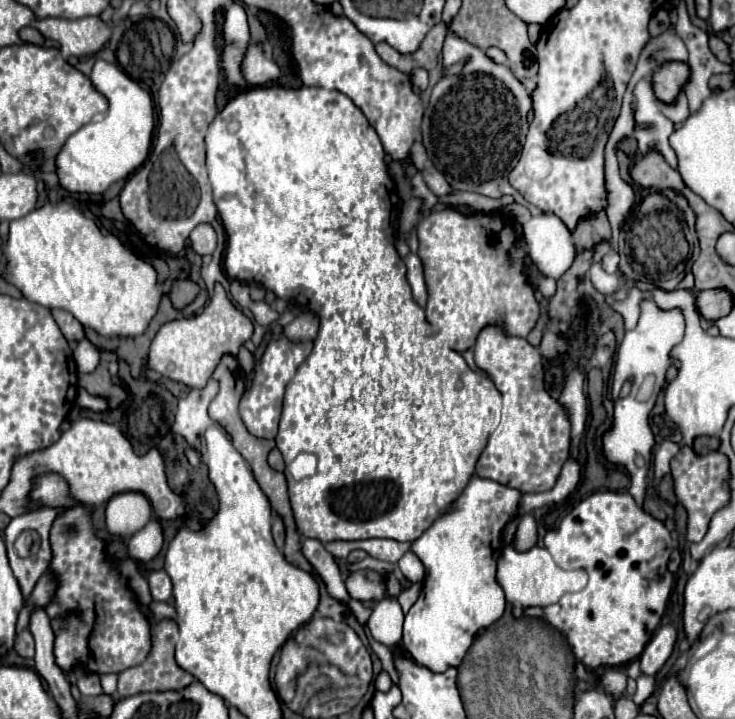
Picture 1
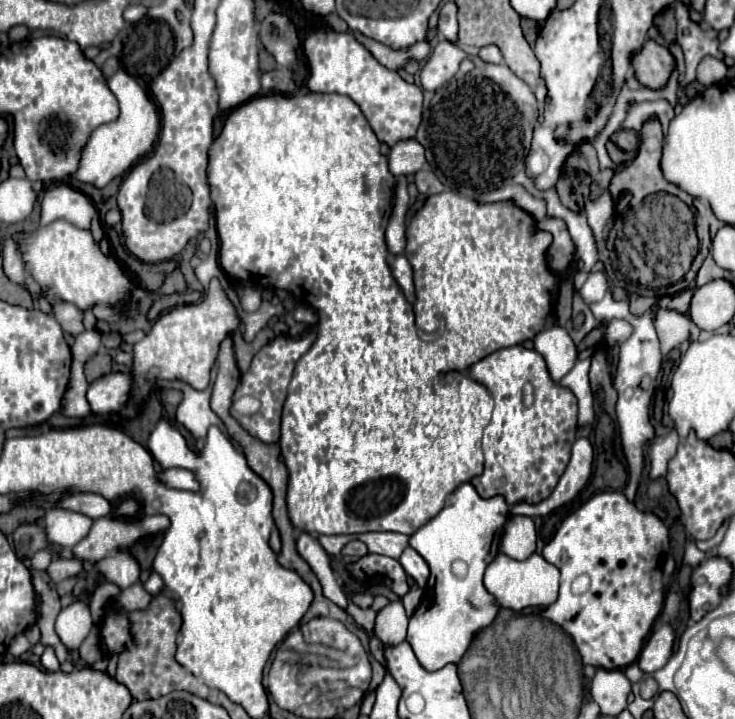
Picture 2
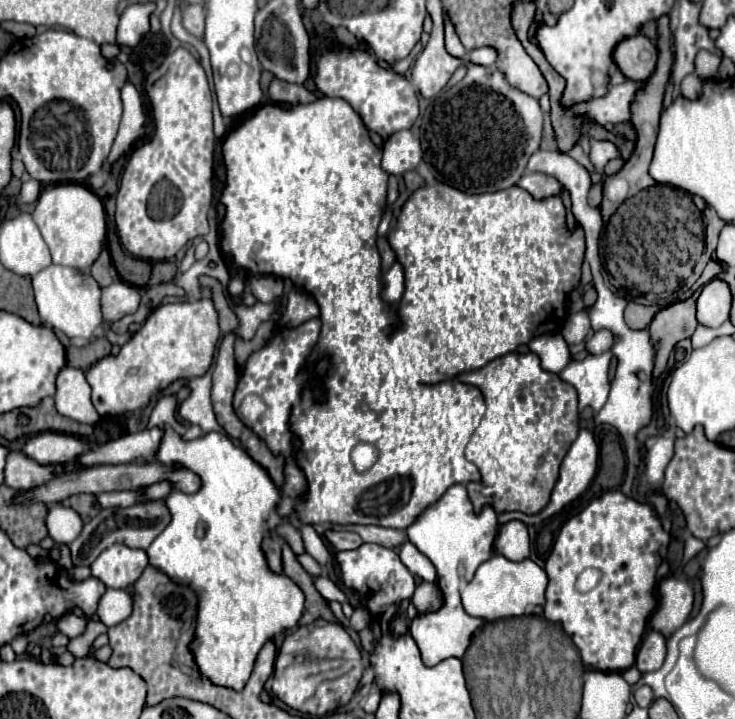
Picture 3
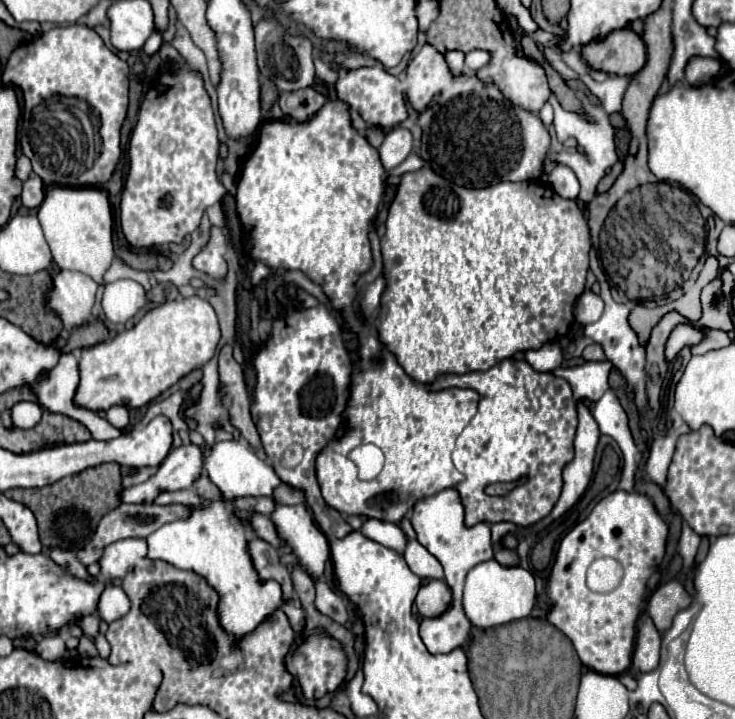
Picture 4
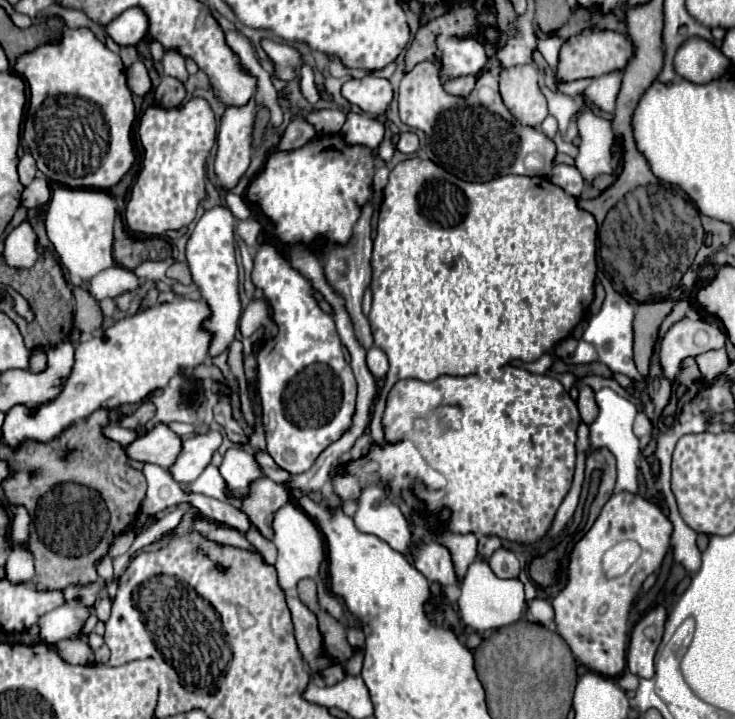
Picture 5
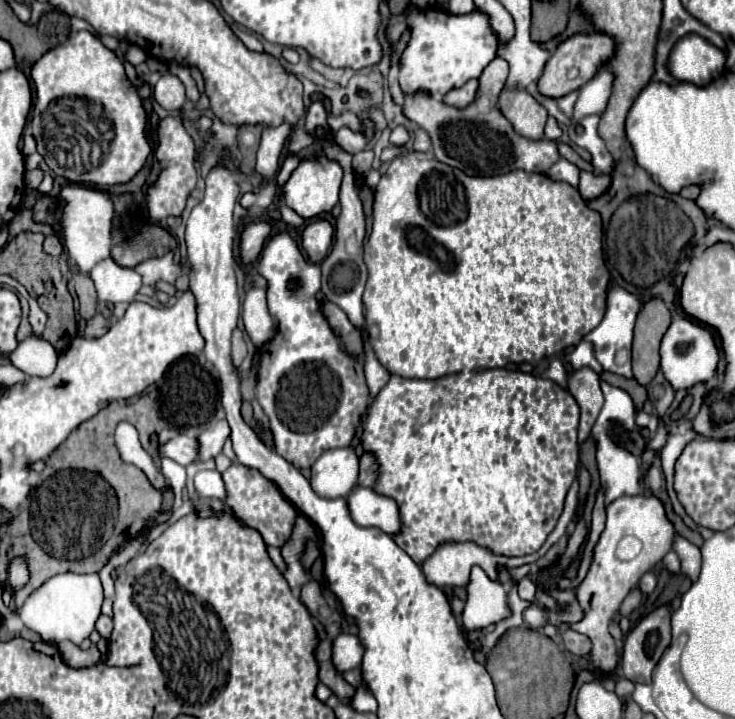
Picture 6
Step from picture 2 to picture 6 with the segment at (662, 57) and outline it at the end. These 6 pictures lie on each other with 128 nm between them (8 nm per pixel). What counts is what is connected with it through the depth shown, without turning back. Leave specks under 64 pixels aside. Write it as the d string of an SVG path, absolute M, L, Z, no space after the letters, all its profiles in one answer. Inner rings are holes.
M592 32L592 34L574 34L568 40L564 40L556 52L552 54L552 58L548 60L542 78L538 80L538 90L544 96L550 98L560 98L572 90L578 90L580 86L584 86L590 78L596 76L598 68L604 66L616 52L616 42L612 36L604 34L604 32Z

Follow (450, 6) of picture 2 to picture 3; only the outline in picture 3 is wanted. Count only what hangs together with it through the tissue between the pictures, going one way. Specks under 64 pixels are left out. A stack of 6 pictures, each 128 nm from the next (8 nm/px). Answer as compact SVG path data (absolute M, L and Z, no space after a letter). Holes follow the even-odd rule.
M444 14L444 30L446 30L446 50L448 50L452 56L456 56L456 58L466 58L466 56L464 56L466 50L464 50L460 38L458 38L458 34L456 34L456 30L454 30L454 24L452 24L452 20L450 20L448 14Z

